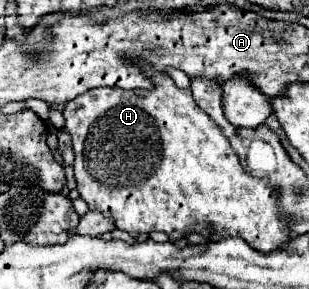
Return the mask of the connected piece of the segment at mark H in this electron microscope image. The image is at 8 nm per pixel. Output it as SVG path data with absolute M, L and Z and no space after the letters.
M143 62L141 66L153 80L153 90L95 88L65 104L63 116L75 150L77 190L89 208L111 216L115 228L125 230L133 238L157 230L165 232L171 240L179 240L197 232L207 240L239 236L263 254L287 248L293 232L289 220L281 214L277 190L271 188L269 180L253 178L245 172L231 142L195 104L191 90L179 90L167 74L157 74Z

